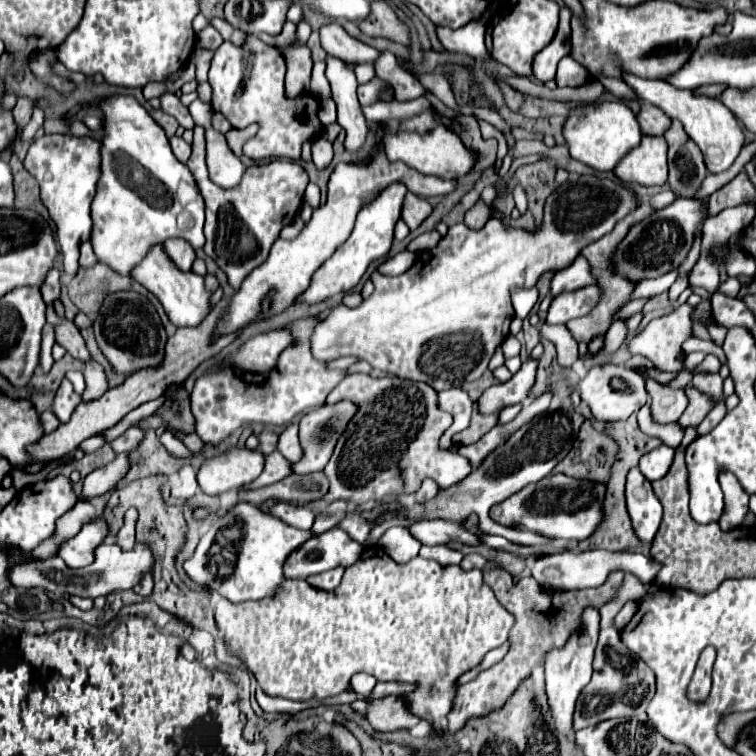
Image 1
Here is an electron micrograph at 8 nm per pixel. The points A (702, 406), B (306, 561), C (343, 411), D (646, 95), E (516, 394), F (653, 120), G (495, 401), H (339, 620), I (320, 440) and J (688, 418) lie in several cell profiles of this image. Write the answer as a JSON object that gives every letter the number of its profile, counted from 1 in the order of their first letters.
{"A":1,"B":2,"C":3,"D":4,"E":5,"F":6,"G":5,"H":7,"I":3,"J":1}

